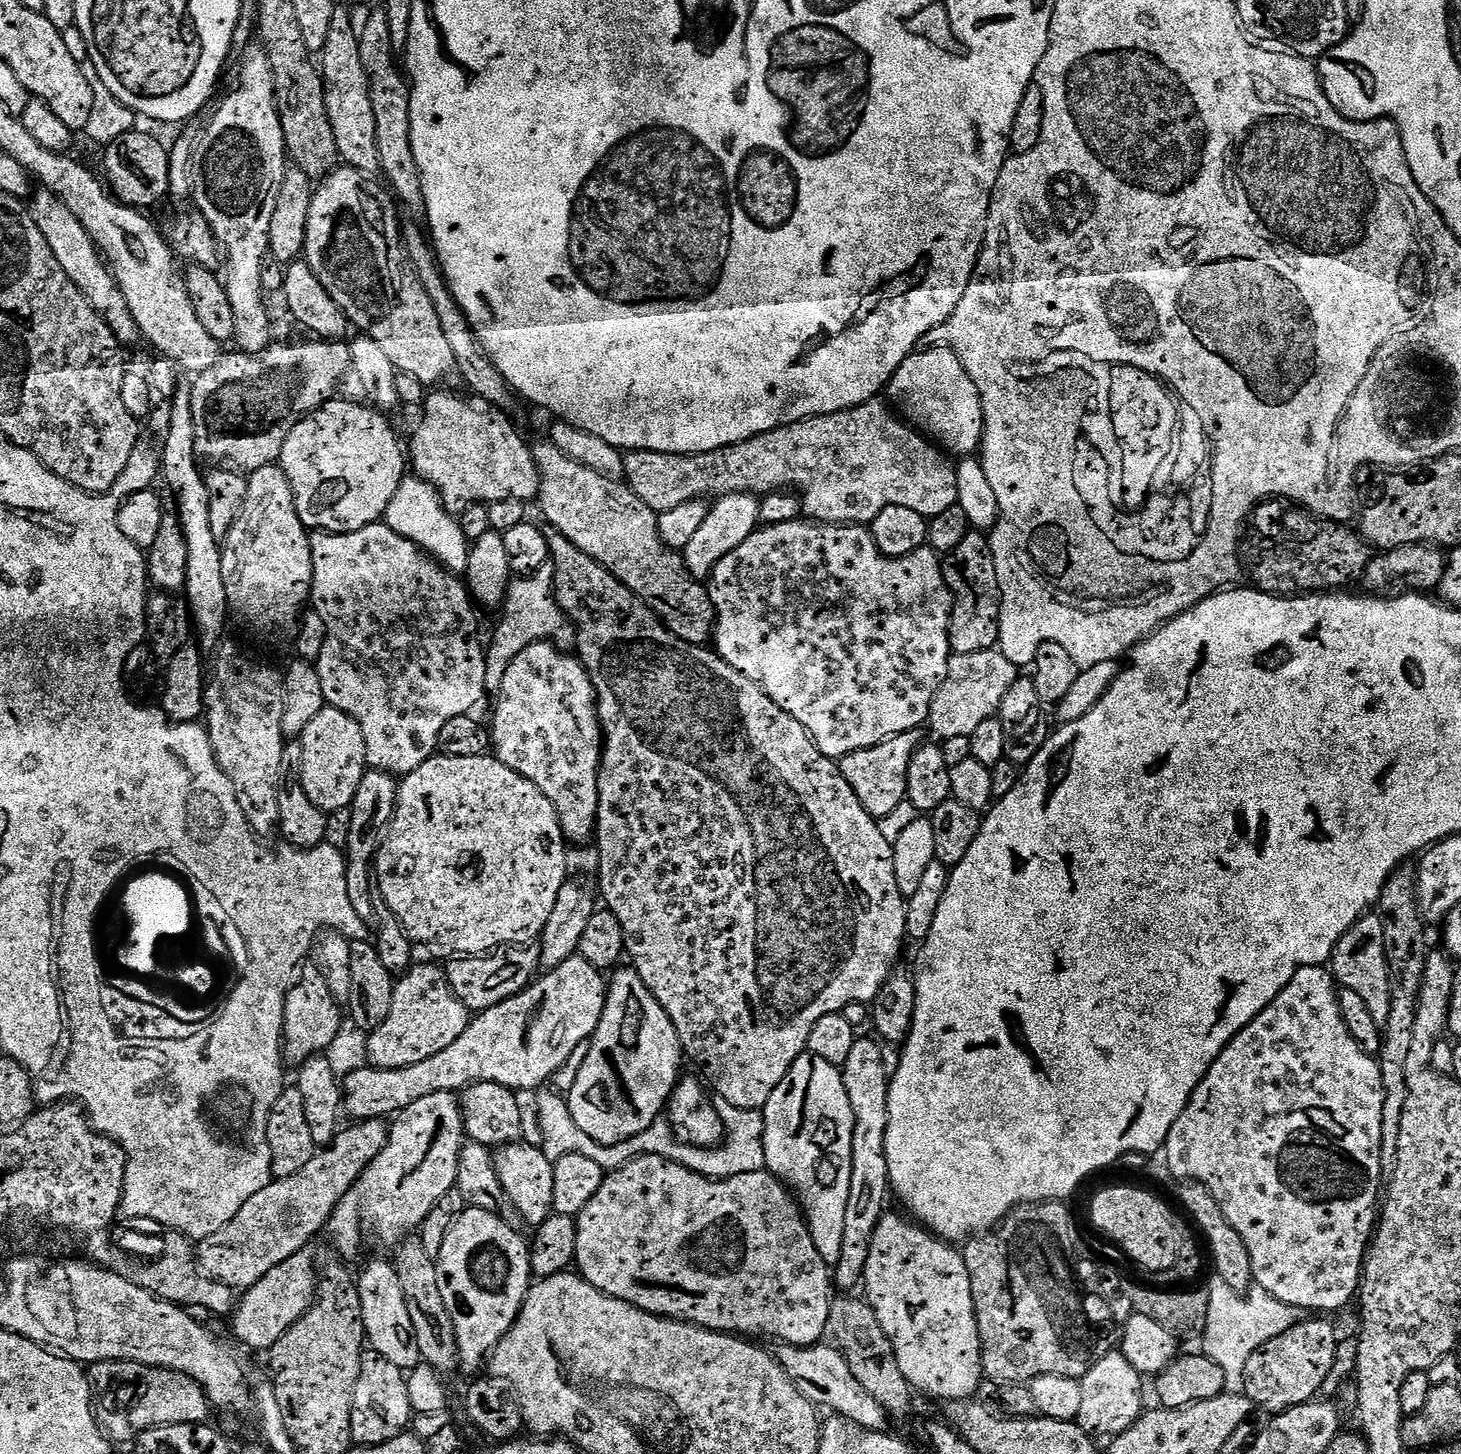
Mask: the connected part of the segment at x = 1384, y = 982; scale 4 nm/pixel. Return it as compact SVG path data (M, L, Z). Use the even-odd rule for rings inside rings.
M1365 914L1361 916L1346 934L1334 946L1330 961L1330 971L1340 988L1349 988L1362 998L1366 1010L1370 1010L1370 1018L1380 1025L1387 1023L1390 1018L1390 1004L1392 1002L1392 971L1388 968L1386 958L1386 930L1384 919L1379 914Z

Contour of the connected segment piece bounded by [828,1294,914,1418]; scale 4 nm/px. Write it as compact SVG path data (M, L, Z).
M840 1294L833 1299L828 1319L828 1332L833 1336L831 1339L846 1358L850 1374L854 1374L858 1383L888 1411L889 1417L908 1416L912 1412L913 1386L902 1374L898 1354L894 1354L894 1346L886 1330L882 1330L882 1322L878 1322L867 1299L855 1300L854 1297L852 1294Z

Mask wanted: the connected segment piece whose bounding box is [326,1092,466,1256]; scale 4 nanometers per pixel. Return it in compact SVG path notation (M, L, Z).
M450 1092L430 1094L426 1098L418 1098L406 1110L402 1110L391 1121L388 1129L388 1145L370 1162L370 1166L358 1178L358 1182L338 1202L334 1214L328 1219L326 1236L344 1256L356 1256L364 1244L364 1232L369 1232L380 1244L389 1250L404 1243L419 1229L424 1220L434 1210L438 1198L456 1187L456 1175L460 1165L460 1152L466 1143L464 1131L464 1114L457 1097Z

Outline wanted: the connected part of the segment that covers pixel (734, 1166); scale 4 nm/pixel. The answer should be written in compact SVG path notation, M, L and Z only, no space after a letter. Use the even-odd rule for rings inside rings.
M549 1093L540 1094L539 1118L543 1138L541 1148L546 1154L546 1158L549 1158L552 1163L556 1163L558 1158L565 1157L566 1154L582 1154L586 1158L593 1159L598 1166L602 1166L604 1171L609 1172L620 1169L639 1156L661 1156L674 1161L676 1164L686 1166L692 1172L710 1176L713 1180L725 1180L738 1174L759 1172L765 1167L763 1115L750 1108L730 1106L730 1102L726 1102L726 1098L721 1096L716 1096L714 1103L724 1123L724 1142L715 1148L696 1148L693 1144L684 1143L672 1131L671 1127L660 1122L653 1124L642 1134L628 1139L626 1143L616 1145L596 1143L588 1134L583 1133L578 1128L577 1123L574 1122L574 1116L570 1114L567 1099L559 1093Z

